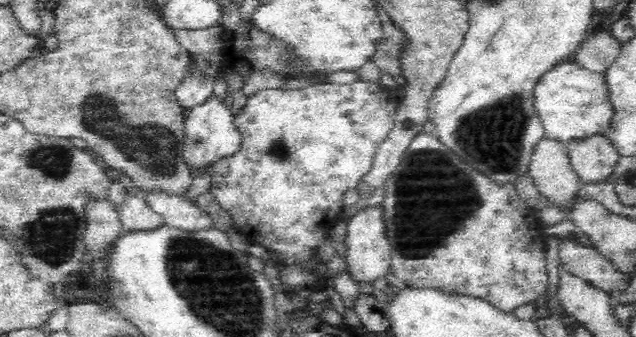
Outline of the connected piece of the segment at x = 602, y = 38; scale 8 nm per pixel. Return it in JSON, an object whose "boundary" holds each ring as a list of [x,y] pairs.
{"boundary":[[[598,30],[574,51],[574,59],[584,69],[604,74],[617,60],[620,49],[620,41],[610,31]]]}

